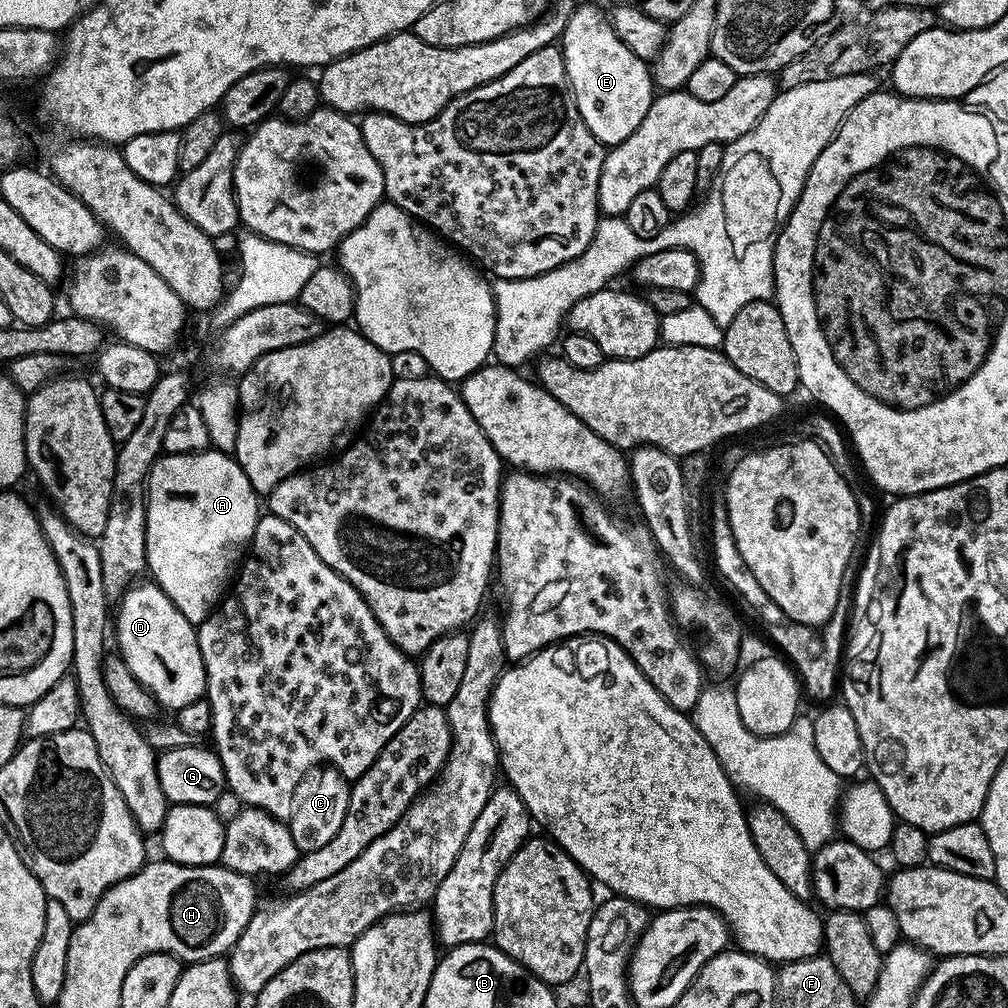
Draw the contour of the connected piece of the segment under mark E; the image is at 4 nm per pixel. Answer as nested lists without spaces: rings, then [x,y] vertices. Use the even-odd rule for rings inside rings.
[[[596,4],[573,7],[558,47],[566,62],[568,87],[590,134],[605,146],[630,138],[642,118],[646,118],[646,110],[650,110],[654,99],[651,67],[618,38],[611,19],[605,13],[603,16]]]

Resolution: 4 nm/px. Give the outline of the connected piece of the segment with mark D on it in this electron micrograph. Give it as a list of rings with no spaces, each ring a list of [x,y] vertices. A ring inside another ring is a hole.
[[[137,582],[124,593],[122,599],[119,601],[118,607],[120,609],[115,609],[114,612],[114,644],[117,644],[118,653],[121,659],[124,660],[126,666],[129,667],[130,674],[134,678],[140,680],[140,683],[146,687],[149,692],[151,692],[153,698],[159,704],[161,709],[175,710],[181,708],[182,706],[190,706],[190,702],[201,699],[205,695],[208,683],[206,682],[206,670],[204,669],[204,663],[202,662],[202,654],[200,653],[200,647],[198,646],[198,638],[196,637],[196,628],[189,622],[184,615],[182,610],[178,610],[178,606],[174,606],[174,602],[170,597],[168,597],[160,587],[154,582]]]

